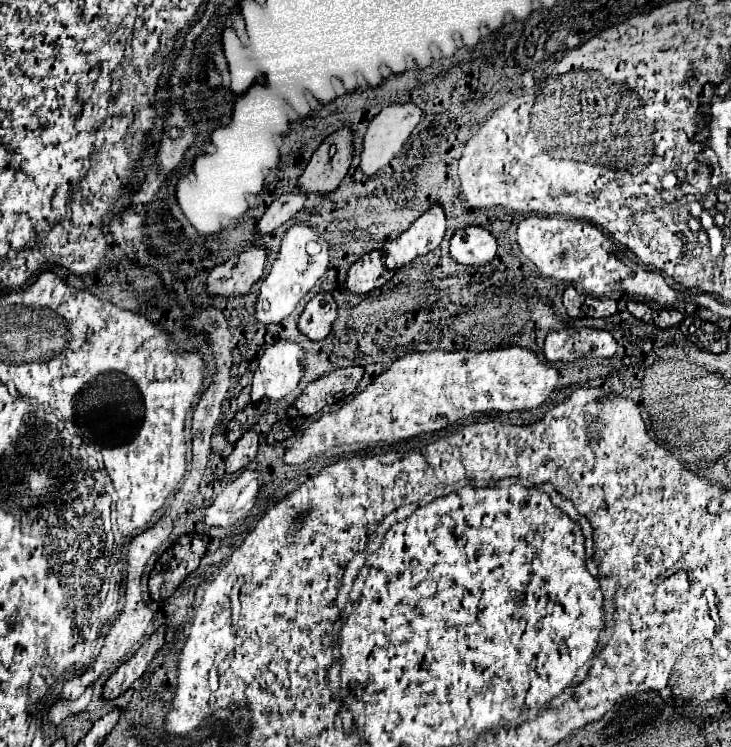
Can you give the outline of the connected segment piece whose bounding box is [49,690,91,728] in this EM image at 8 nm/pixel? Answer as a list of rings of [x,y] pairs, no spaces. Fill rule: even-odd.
[[[85,690],[83,696],[77,700],[57,700],[49,710],[49,722],[59,728],[69,714],[77,714],[79,710],[83,710],[89,704],[89,700],[91,700],[91,690]]]

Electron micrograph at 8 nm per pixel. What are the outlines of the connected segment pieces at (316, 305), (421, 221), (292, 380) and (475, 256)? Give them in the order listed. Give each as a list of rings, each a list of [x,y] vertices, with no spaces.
[[[317,294],[305,306],[297,328],[313,342],[323,340],[331,332],[331,324],[337,316],[337,304],[331,294]]]
[[[435,204],[421,218],[417,218],[405,234],[383,246],[385,268],[393,272],[401,270],[415,258],[435,250],[441,244],[443,236],[445,236],[445,214],[443,208]]]
[[[295,342],[269,346],[253,376],[251,400],[281,400],[291,394],[303,376],[303,350]]]
[[[481,226],[457,230],[449,240],[449,254],[457,264],[469,266],[487,264],[495,258],[495,252],[497,252],[495,236]]]

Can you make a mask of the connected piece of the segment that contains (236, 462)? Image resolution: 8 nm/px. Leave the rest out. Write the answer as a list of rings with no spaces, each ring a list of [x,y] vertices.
[[[253,430],[243,434],[243,438],[235,444],[231,456],[225,460],[225,472],[227,474],[241,472],[249,462],[253,462],[257,456],[257,444],[259,444],[259,436]]]

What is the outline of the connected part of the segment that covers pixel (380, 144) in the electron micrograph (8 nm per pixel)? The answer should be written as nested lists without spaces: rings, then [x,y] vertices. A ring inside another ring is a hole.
[[[407,102],[407,104],[393,104],[393,106],[387,106],[383,108],[377,116],[373,116],[367,124],[367,132],[363,136],[363,152],[361,152],[361,172],[365,176],[375,176],[383,166],[389,164],[389,160],[401,150],[403,142],[409,138],[409,134],[413,132],[413,128],[417,126],[417,122],[421,120],[421,110],[413,104],[413,102]]]

